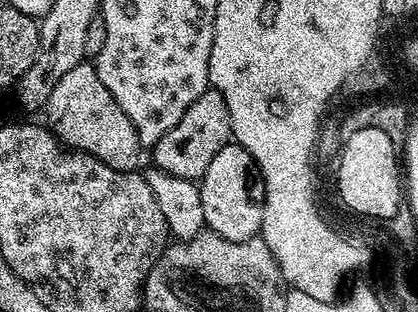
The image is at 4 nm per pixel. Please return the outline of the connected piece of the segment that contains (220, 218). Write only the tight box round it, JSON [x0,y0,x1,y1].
[198,143,263,241]

